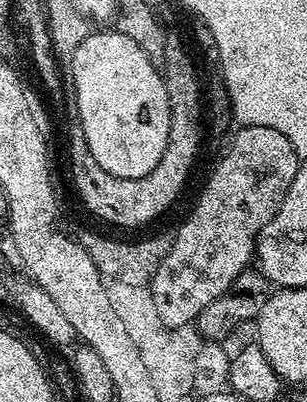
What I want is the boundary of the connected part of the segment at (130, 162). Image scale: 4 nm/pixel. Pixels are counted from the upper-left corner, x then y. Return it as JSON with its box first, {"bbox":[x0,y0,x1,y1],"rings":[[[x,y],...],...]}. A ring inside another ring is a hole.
{"bbox":[72,28,170,176],"rings":[[[109,28],[88,36],[76,48],[72,74],[84,140],[88,140],[88,148],[96,156],[96,164],[112,172],[112,176],[148,176],[160,164],[160,156],[164,156],[170,109],[166,79],[154,62],[135,40]]]}

